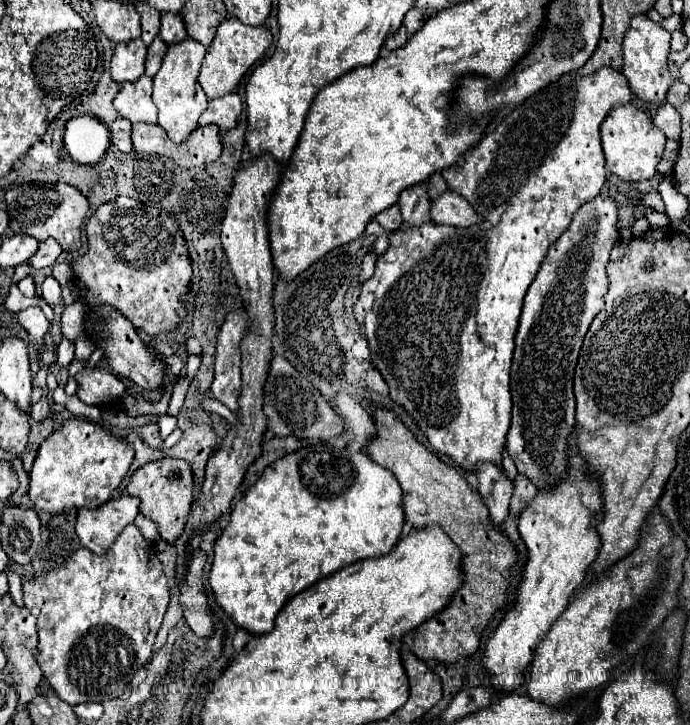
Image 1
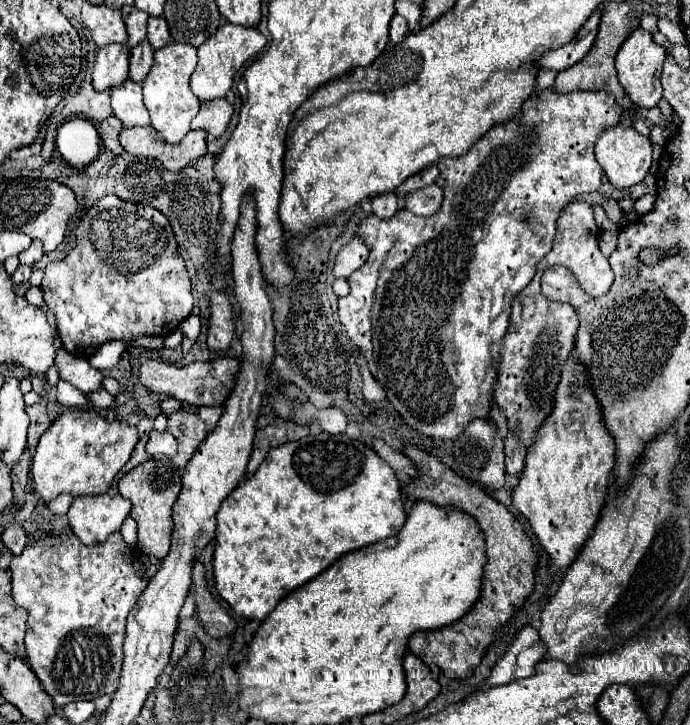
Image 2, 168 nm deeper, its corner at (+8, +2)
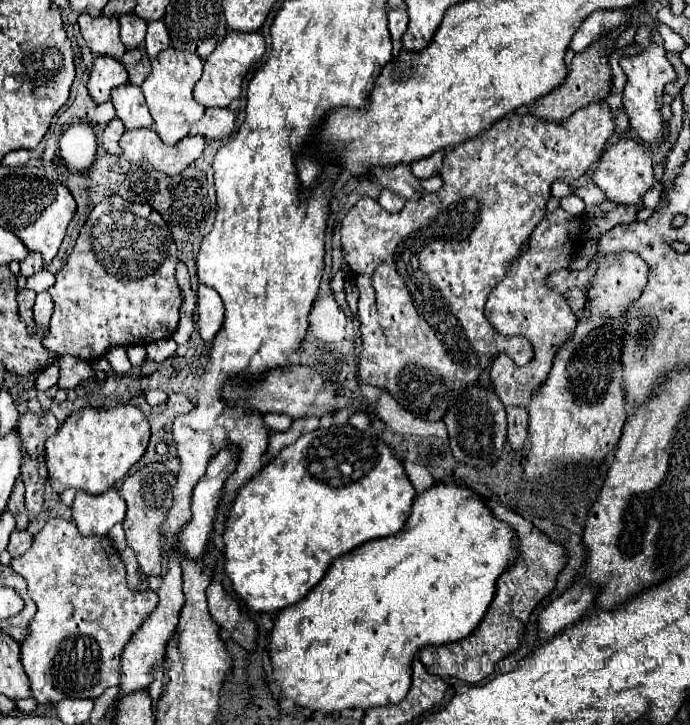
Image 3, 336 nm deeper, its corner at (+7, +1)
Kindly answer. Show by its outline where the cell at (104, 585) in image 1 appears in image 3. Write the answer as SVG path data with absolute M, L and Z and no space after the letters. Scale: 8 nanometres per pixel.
M50 518L44 528L34 536L34 544L32 548L20 556L20 558L14 558L12 564L10 564L20 576L26 578L28 582L28 594L30 598L36 602L38 606L38 612L36 616L30 620L30 626L28 626L28 638L20 644L20 658L22 658L22 666L30 678L30 690L32 690L32 698L38 702L38 704L56 704L58 700L70 696L70 698L98 698L106 688L110 686L116 686L120 682L120 656L128 644L128 638L134 636L134 632L140 628L140 624L148 618L148 614L156 608L158 604L158 596L156 592L134 592L128 588L126 584L126 568L120 560L120 554L116 552L116 548L112 546L112 542L106 538L106 536L82 536L76 528L74 522L68 522L68 520L62 520L62 518Z

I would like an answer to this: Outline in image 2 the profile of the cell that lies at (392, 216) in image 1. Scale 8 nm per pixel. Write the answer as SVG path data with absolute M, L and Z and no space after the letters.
M383 193L379 197L373 199L373 213L379 219L389 219L395 215L395 211L399 209L399 199L395 193Z

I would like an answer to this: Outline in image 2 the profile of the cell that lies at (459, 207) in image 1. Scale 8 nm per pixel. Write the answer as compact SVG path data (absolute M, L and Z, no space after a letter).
M429 185L423 189L417 189L413 193L409 193L409 197L405 199L405 207L421 217L431 217L439 211L443 203L443 189L439 185Z

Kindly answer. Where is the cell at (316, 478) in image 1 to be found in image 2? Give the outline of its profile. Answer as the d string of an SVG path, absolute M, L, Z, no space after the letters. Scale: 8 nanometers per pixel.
M307 435L271 449L255 475L221 503L213 553L215 589L239 617L263 621L287 593L317 577L341 555L397 535L403 523L405 513L395 471L371 447L347 435Z

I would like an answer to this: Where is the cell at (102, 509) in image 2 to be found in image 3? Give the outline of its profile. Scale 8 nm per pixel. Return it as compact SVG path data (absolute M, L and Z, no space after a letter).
M114 488L98 496L78 492L72 504L72 516L82 536L92 536L92 534L106 536L114 524L124 520L126 502Z

